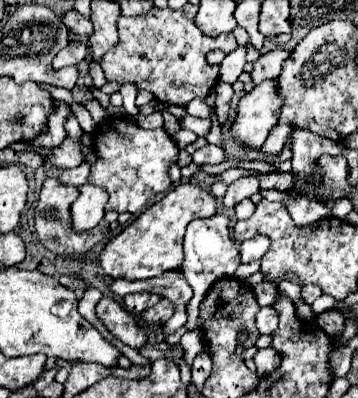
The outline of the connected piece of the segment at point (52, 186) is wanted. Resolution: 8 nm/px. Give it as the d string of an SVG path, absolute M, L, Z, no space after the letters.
M46 178L44 186L40 190L40 200L34 212L34 226L38 232L38 240L52 250L54 254L76 254L76 256L84 256L96 242L104 240L108 236L108 222L100 222L94 230L78 234L70 228L70 206L78 196L78 188L76 186L62 186L56 178Z

